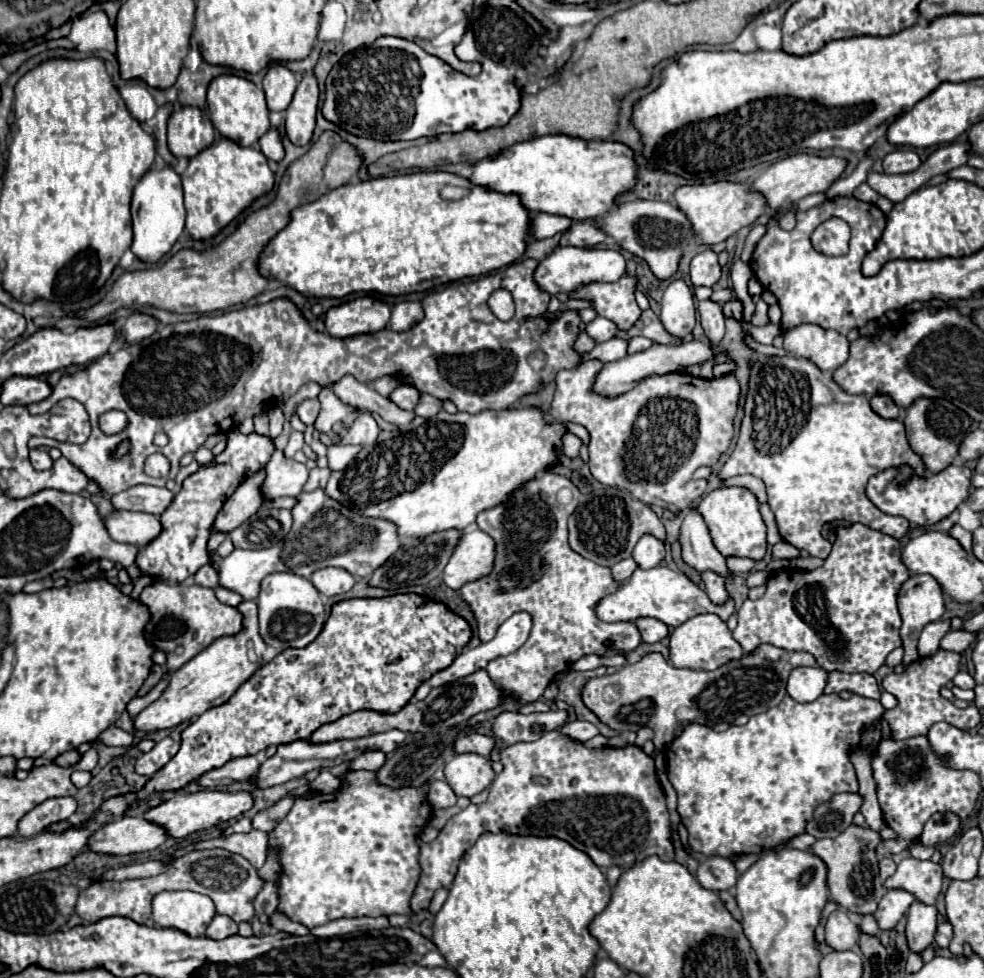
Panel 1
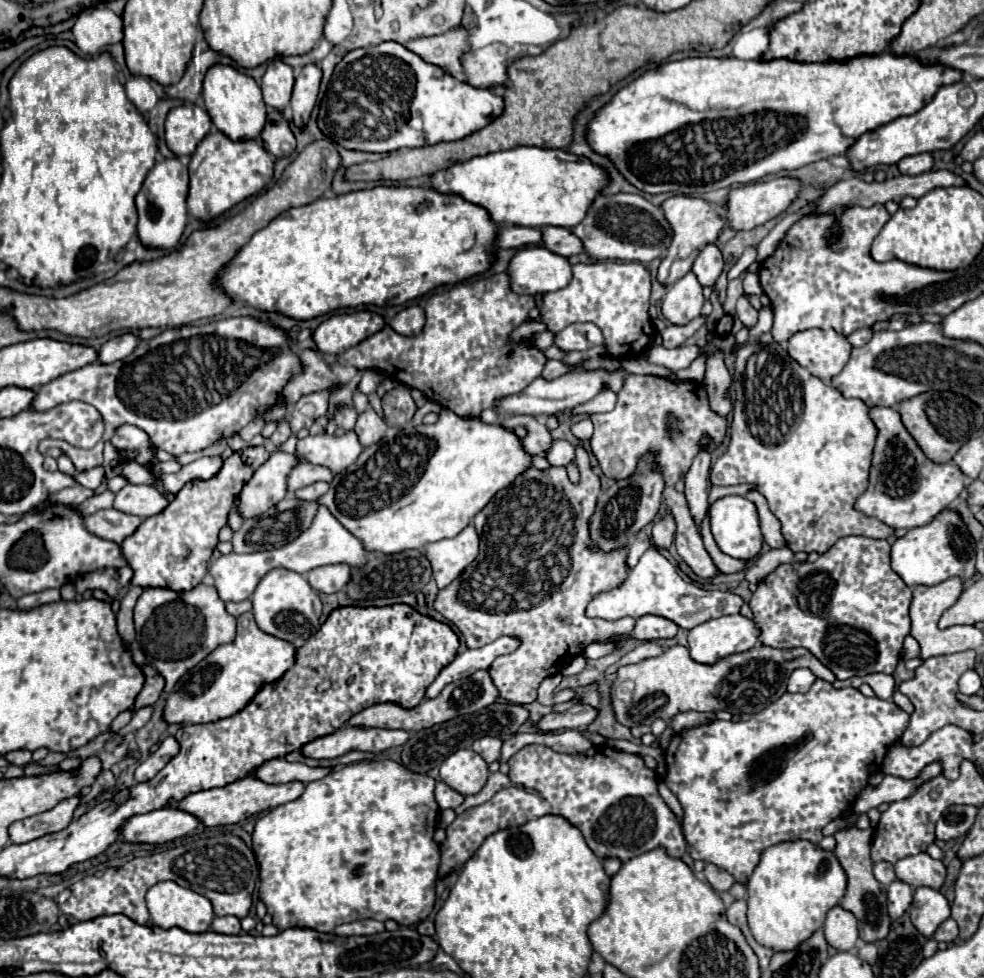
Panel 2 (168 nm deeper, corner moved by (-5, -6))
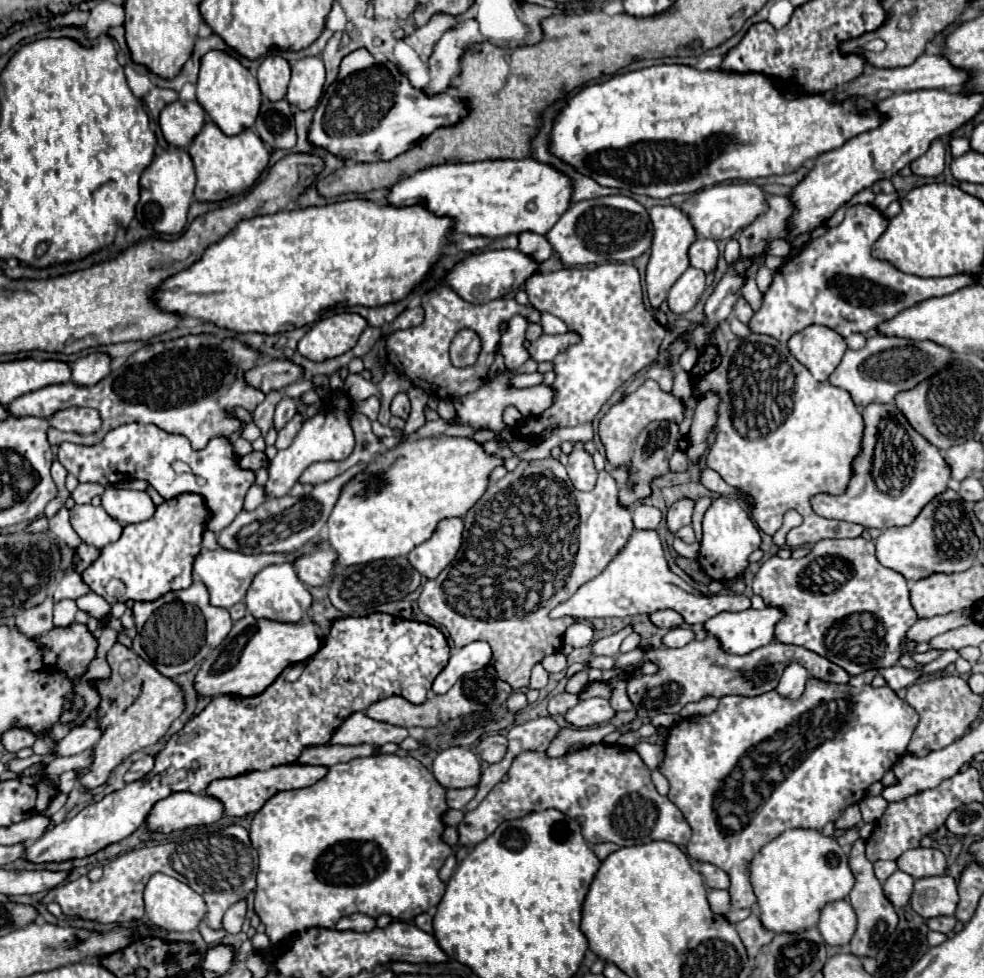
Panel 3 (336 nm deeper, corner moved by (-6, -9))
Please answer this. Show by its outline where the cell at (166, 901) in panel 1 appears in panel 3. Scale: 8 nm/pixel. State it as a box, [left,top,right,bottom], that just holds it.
[143,873,207,931]

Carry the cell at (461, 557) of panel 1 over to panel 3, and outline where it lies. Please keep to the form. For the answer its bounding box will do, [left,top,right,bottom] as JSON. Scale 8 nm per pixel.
[409,517,463,579]

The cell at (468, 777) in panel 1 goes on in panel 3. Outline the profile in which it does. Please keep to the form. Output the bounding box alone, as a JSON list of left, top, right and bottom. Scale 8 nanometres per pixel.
[431,747,481,789]

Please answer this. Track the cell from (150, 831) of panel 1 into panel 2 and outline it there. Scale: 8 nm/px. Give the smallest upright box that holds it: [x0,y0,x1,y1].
[120,808,198,844]

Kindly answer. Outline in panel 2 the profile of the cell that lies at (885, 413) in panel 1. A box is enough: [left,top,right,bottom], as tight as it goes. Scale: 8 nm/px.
[856,408,964,530]

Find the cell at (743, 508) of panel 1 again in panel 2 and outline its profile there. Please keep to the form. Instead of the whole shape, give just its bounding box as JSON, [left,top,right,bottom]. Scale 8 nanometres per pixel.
[710,496,764,560]

